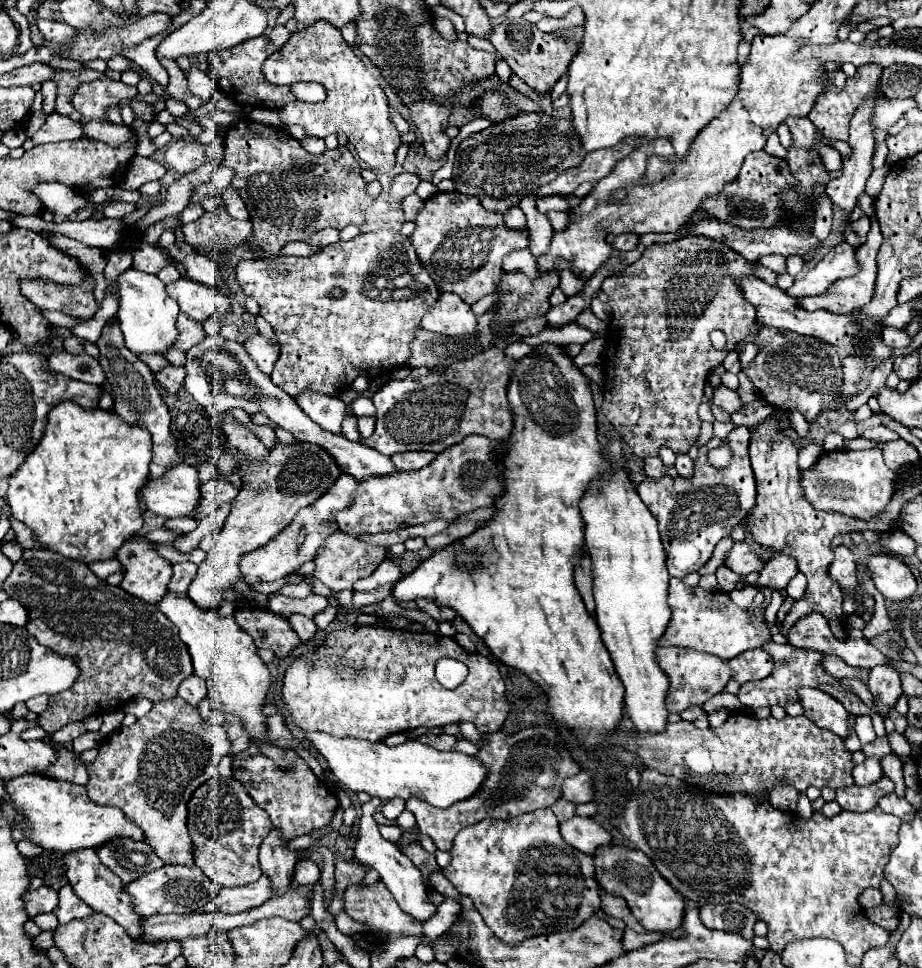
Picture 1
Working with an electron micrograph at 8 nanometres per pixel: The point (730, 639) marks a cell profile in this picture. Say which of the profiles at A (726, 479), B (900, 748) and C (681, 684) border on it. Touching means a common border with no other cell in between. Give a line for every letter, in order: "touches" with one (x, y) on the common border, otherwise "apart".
A: touches (676, 577)
B: apart
C: touches (696, 649)

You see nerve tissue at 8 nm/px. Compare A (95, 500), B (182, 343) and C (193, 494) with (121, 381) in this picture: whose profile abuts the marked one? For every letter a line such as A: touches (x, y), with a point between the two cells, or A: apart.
A: touches (141, 428)
B: apart
C: touches (166, 472)

